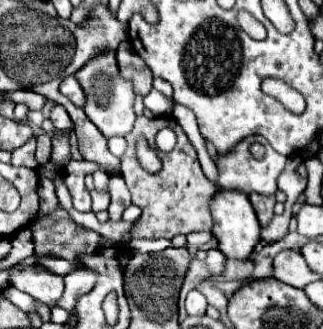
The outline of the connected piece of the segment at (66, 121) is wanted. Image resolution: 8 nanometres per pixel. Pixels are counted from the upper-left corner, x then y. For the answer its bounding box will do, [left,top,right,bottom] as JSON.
[49,105,73,131]

